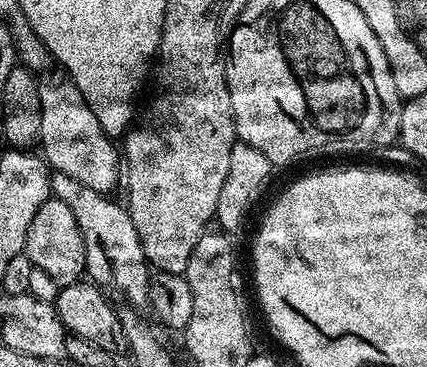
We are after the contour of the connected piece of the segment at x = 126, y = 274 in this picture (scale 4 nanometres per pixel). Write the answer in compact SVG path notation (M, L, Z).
M54 171L50 176L50 193L53 198L64 201L68 209L72 209L76 225L80 225L86 250L86 275L99 288L111 287L116 294L123 295L127 304L145 304L150 298L152 268L146 262L146 254L140 245L140 233L136 233L136 225L132 225L129 210L123 204L121 207L114 197L101 195L96 189L88 189L88 185L59 171Z

